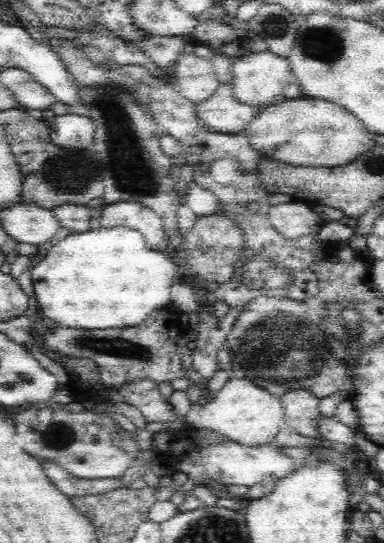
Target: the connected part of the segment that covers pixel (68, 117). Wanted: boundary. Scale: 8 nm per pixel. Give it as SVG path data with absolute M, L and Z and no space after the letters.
M68 112L53 117L47 124L54 145L63 148L89 149L93 144L95 123L85 115Z

